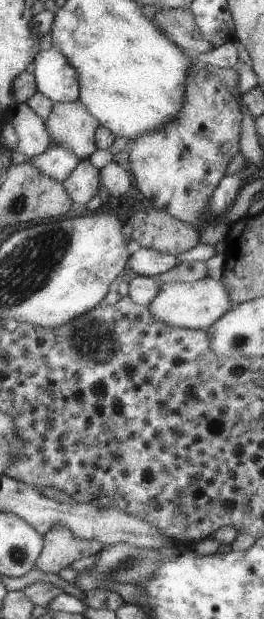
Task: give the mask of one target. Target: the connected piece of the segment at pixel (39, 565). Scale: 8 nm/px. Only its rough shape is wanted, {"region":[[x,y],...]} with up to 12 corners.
{"region":[[64,525],[42,537],[36,571],[57,574],[84,555],[104,551]]}

